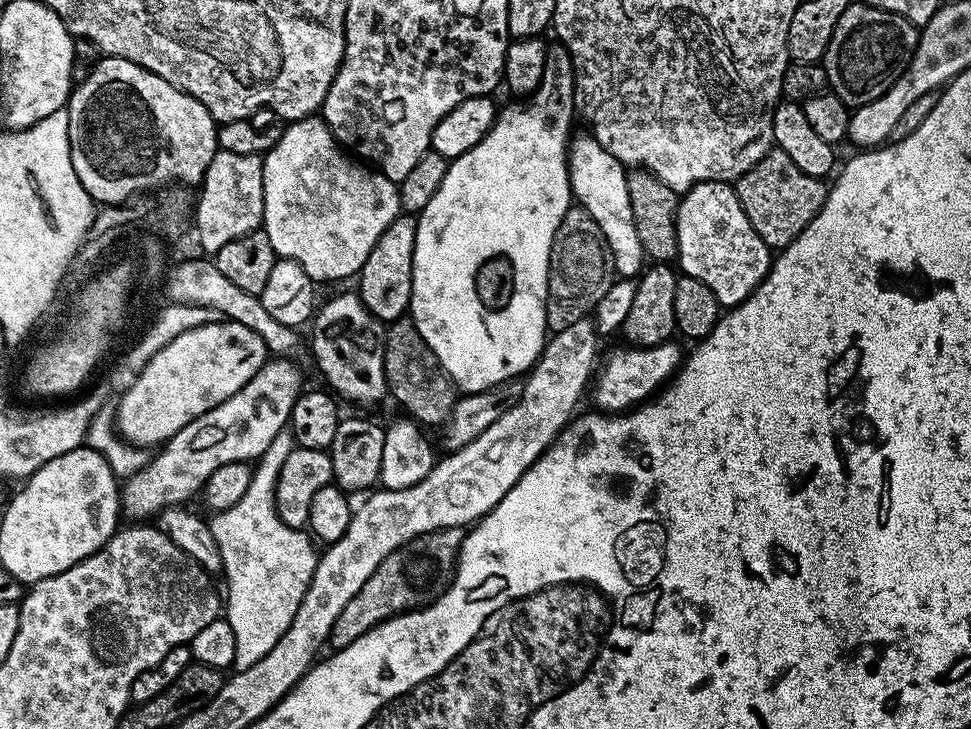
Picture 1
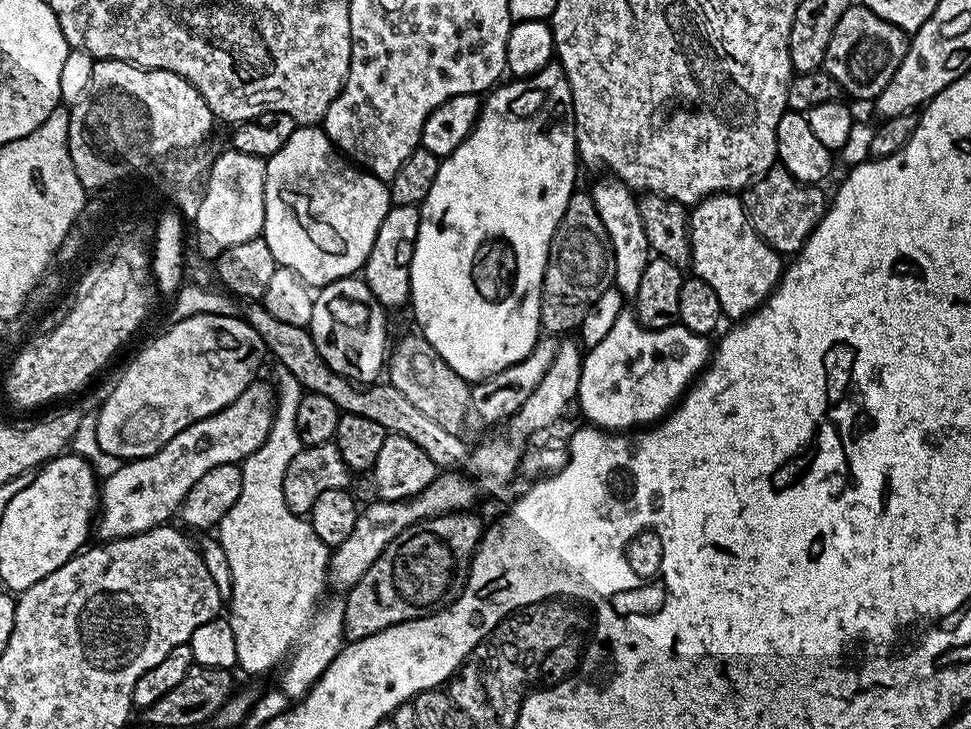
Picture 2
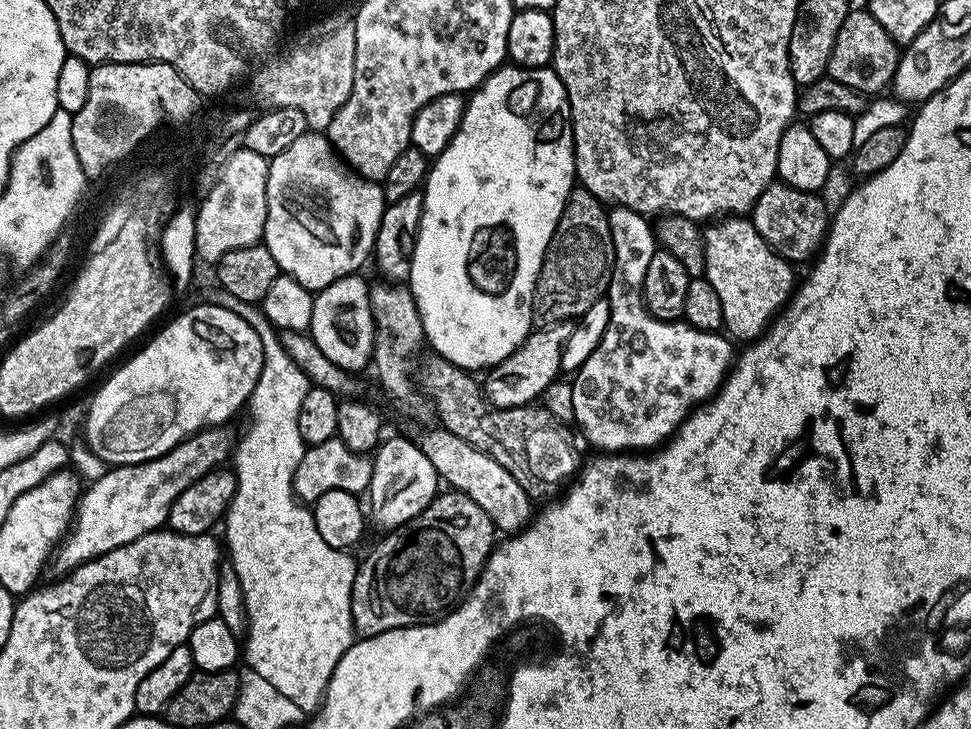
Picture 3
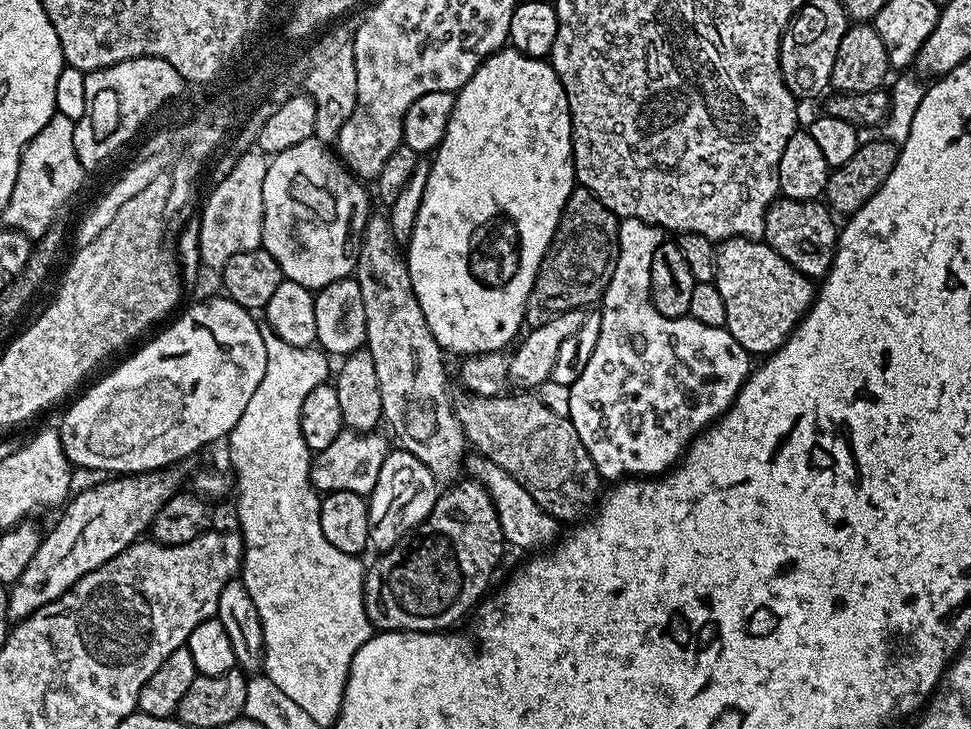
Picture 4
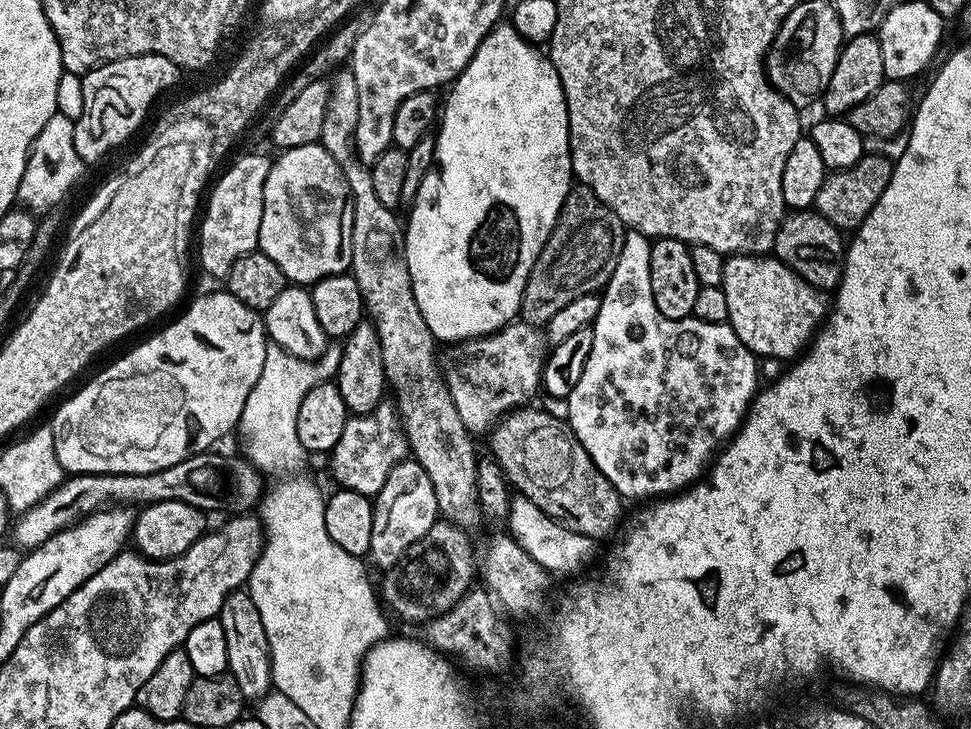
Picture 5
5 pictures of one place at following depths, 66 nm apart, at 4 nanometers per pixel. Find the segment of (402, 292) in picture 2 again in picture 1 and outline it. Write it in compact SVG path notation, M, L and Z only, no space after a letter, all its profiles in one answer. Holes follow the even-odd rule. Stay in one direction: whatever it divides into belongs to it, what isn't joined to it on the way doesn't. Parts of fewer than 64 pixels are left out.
M401 214L382 230L378 242L366 254L366 262L358 273L360 300L382 322L401 319L409 311L412 303L412 263L416 245L416 221L412 214Z

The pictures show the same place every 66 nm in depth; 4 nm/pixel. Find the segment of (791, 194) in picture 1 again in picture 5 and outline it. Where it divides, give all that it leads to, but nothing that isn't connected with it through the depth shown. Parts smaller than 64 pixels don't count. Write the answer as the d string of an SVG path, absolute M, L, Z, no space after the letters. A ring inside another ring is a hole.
M792 210L780 221L780 229L772 247L776 259L790 270L794 270L806 282L821 290L835 290L844 272L844 253L846 240L841 229L835 228L830 221L822 218L815 210Z

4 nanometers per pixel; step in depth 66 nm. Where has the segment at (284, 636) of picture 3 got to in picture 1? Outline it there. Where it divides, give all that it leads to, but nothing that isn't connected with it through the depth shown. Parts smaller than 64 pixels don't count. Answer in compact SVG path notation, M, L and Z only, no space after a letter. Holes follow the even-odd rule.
M291 431L280 432L278 438L274 438L274 442L270 442L267 450L260 455L252 473L250 490L242 494L242 502L234 502L230 510L215 513L210 520L214 542L218 542L218 550L224 563L222 576L223 579L228 579L226 619L230 630L234 630L234 668L238 672L246 670L246 666L254 666L258 658L274 650L274 642L278 642L278 638L286 634L294 614L298 614L298 606L310 586L312 571L316 568L318 548L315 548L317 545L313 537L307 531L286 526L286 522L282 522L282 518L276 513L278 474L282 470L282 462L286 462L286 454L290 454L293 447Z

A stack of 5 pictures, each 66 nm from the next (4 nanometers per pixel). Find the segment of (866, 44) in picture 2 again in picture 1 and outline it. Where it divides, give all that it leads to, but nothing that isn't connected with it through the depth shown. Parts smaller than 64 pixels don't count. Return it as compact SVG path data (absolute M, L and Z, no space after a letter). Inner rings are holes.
M866 2L849 3L846 14L842 14L842 18L838 18L838 26L834 26L830 46L822 61L828 75L828 88L852 110L861 108L866 102L874 102L874 98L886 94L886 90L890 90L890 86L894 86L894 82L904 73L919 41L920 28L902 18L902 14L875 8Z

